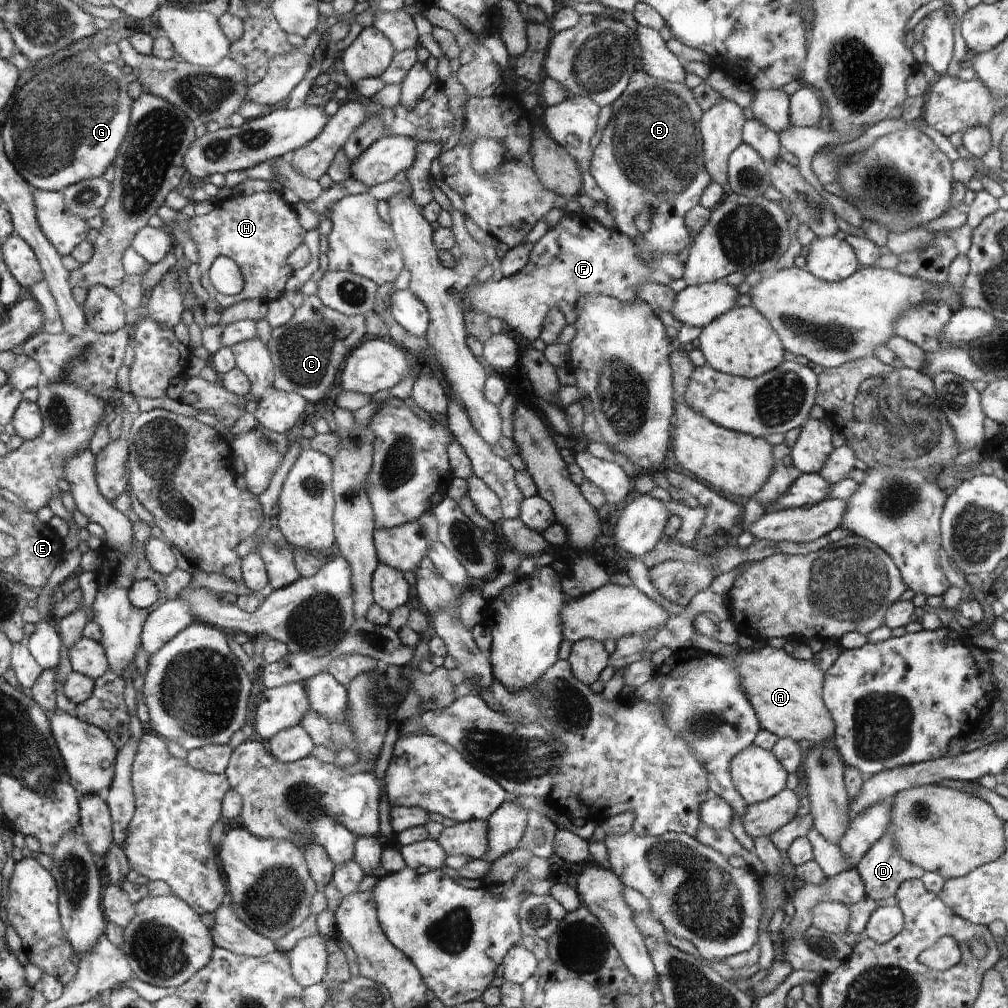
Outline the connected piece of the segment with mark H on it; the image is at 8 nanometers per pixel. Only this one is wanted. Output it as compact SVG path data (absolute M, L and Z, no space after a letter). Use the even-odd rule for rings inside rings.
M277 187L252 195L239 193L222 203L215 203L215 209L207 215L192 217L190 230L190 236L196 242L200 254L202 284L211 298L225 309L246 299L270 303L282 298L286 290L290 290L290 278L294 278L295 270L288 264L288 256L302 244L306 246L307 231L306 226L302 226L302 214L298 214L296 204L284 201L282 191ZM222 256L238 262L244 278L244 286L238 296L222 294L212 282L212 265Z

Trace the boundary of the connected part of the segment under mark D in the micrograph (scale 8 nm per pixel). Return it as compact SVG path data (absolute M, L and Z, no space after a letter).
M886 835L864 854L855 868L864 883L867 898L874 901L894 898L905 881L920 879L925 872L922 867L900 858L892 838Z

